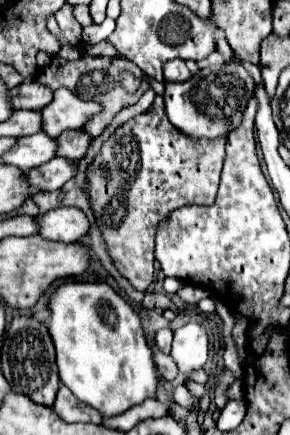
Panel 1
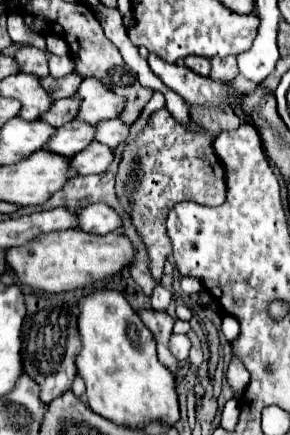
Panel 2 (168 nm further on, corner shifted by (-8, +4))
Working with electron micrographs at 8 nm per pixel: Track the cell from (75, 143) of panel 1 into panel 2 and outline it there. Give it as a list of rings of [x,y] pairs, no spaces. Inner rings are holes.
[[[118,118],[114,120],[102,120],[96,124],[96,136],[94,142],[106,144],[110,148],[116,148],[120,142],[124,142],[128,136],[128,126],[124,126]]]

